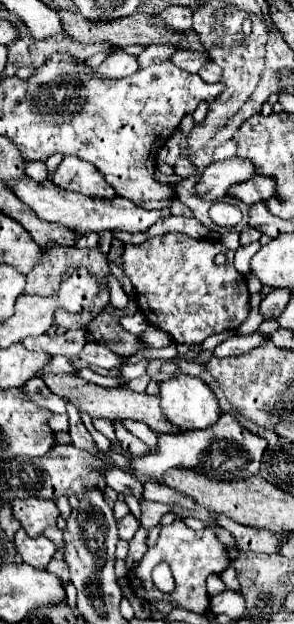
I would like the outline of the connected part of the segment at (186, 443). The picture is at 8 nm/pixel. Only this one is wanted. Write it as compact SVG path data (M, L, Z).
M222 413L222 417L208 429L186 431L182 435L160 435L158 453L146 453L142 457L130 459L130 463L138 473L146 475L148 479L154 477L158 483L162 483L162 475L166 469L172 469L178 465L184 465L190 469L194 467L198 473L210 479L234 481L234 479L244 479L258 473L266 447L268 447L268 441L264 437L258 437L248 429L244 429L230 413Z

